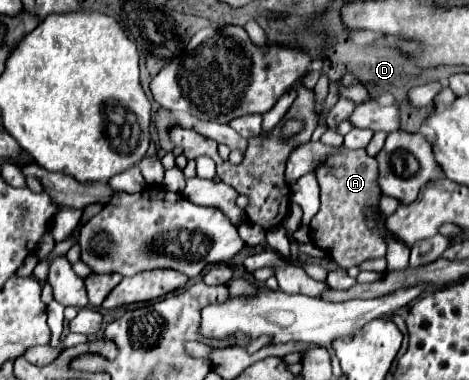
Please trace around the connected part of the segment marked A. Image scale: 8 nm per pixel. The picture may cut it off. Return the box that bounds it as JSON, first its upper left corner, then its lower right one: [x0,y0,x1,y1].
[310,149,386,269]

